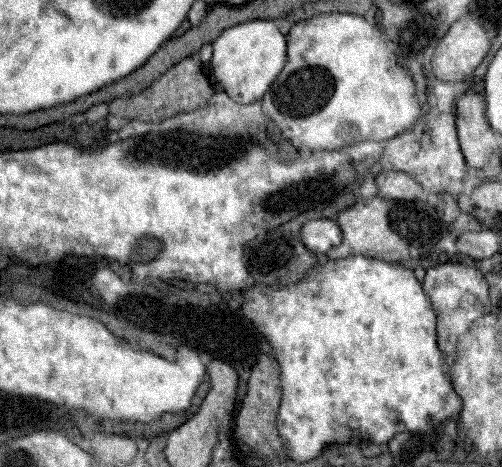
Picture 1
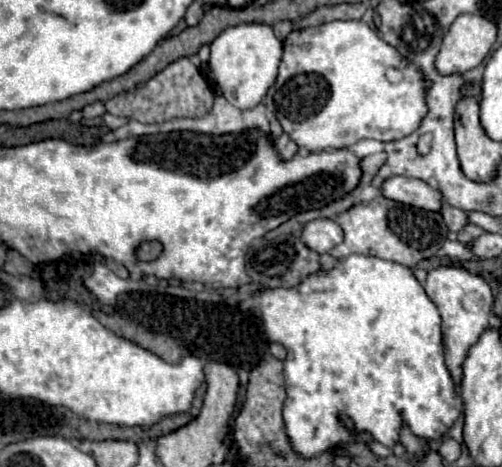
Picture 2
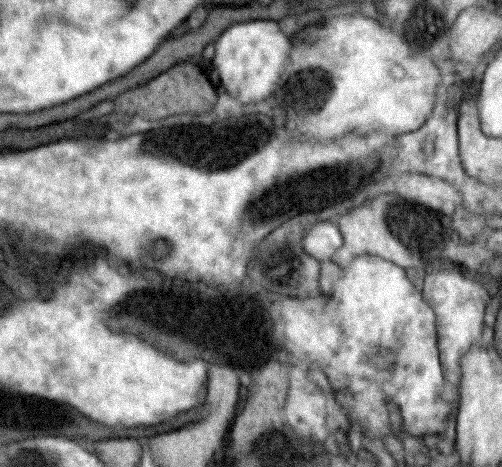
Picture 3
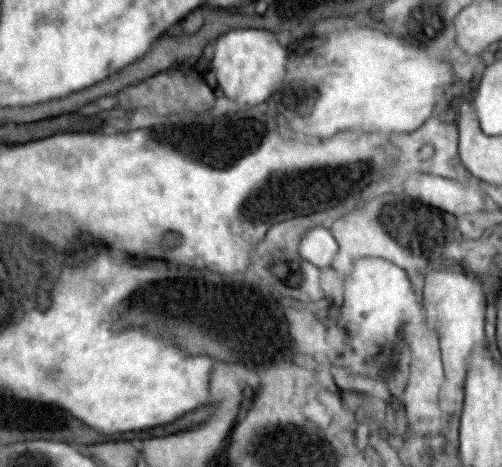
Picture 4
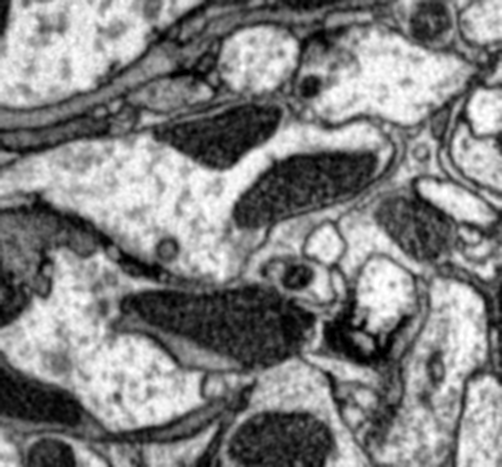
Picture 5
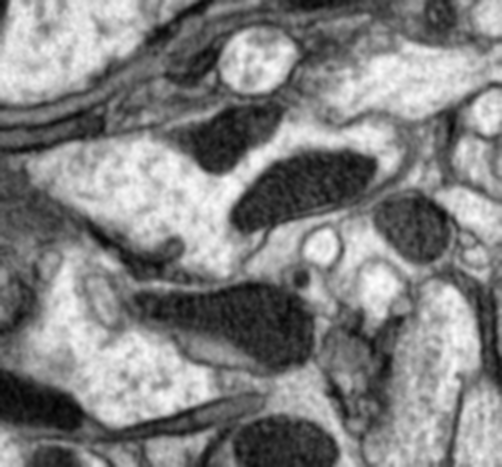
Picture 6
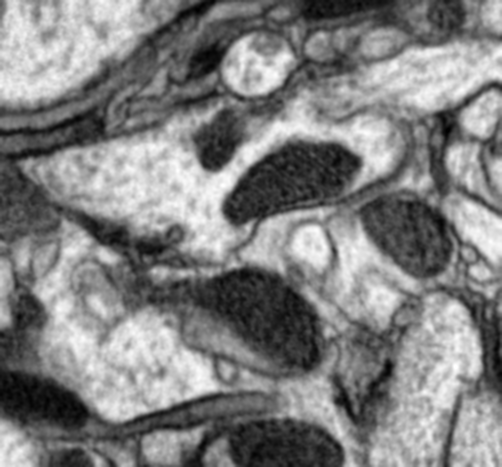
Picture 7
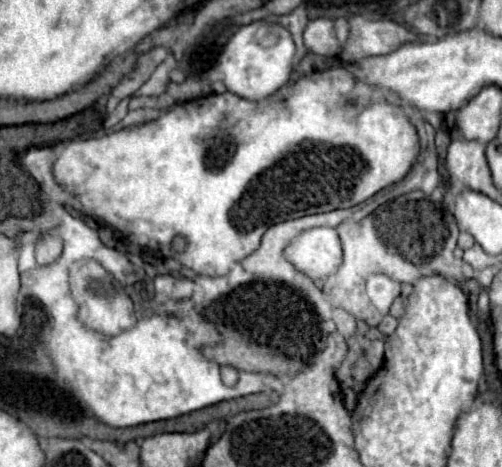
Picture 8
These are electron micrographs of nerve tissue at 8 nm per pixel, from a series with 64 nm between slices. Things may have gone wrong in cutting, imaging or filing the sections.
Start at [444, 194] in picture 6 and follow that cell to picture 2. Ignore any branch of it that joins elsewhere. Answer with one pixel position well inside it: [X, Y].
[404, 190]

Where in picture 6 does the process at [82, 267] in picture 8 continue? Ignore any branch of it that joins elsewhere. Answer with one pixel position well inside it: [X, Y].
[106, 304]

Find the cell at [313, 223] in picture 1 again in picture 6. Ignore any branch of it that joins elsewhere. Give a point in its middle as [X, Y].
[322, 248]

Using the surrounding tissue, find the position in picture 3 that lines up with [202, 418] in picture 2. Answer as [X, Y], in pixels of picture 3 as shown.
[203, 416]

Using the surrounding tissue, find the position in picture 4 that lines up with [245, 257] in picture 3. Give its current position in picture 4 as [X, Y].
[247, 252]

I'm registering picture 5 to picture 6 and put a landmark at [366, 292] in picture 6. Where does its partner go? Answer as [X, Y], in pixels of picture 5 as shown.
[372, 291]

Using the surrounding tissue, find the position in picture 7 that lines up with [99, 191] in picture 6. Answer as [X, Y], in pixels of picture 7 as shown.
[97, 192]

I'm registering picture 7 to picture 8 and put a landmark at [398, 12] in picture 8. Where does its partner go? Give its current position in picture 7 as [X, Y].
[400, 15]

